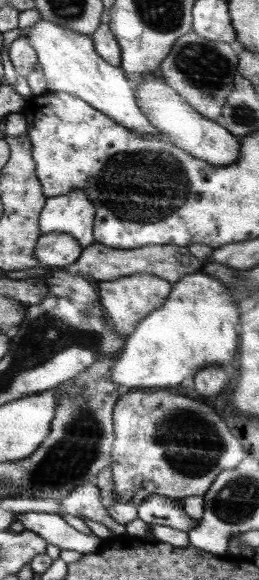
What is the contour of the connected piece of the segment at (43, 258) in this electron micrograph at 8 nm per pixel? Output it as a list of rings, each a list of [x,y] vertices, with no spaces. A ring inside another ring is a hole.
[[[45,234],[37,241],[34,255],[45,268],[63,268],[73,264],[80,257],[82,249],[79,241],[70,234]]]

